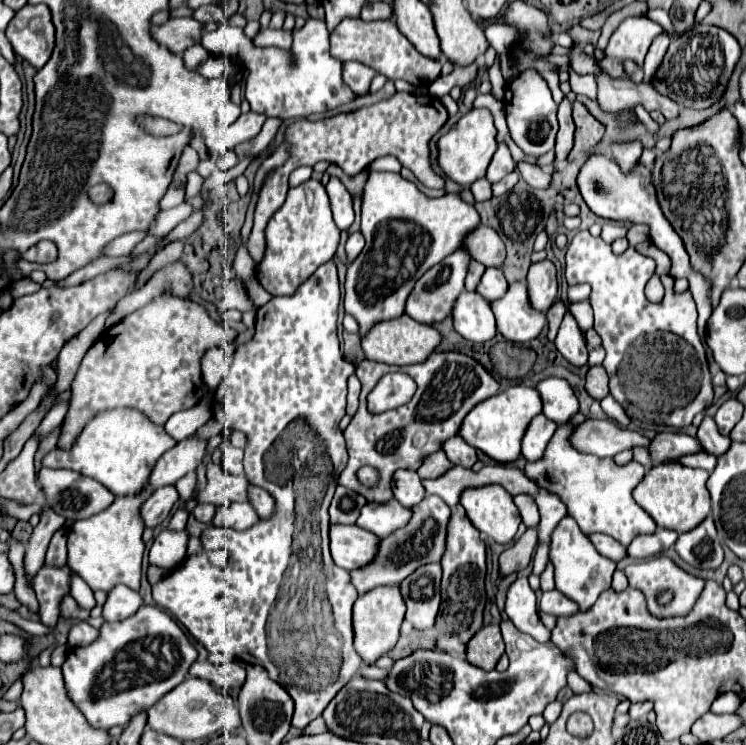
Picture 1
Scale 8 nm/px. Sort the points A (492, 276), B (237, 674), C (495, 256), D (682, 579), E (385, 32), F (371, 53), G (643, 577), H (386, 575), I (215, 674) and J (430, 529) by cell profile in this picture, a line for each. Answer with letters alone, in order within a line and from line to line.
A
B I
C
D G
E F
H J

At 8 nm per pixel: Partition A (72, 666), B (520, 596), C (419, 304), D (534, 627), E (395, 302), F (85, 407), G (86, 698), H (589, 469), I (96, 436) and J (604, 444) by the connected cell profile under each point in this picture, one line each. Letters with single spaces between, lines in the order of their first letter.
A G
B D
C
E
F
H
I
J

